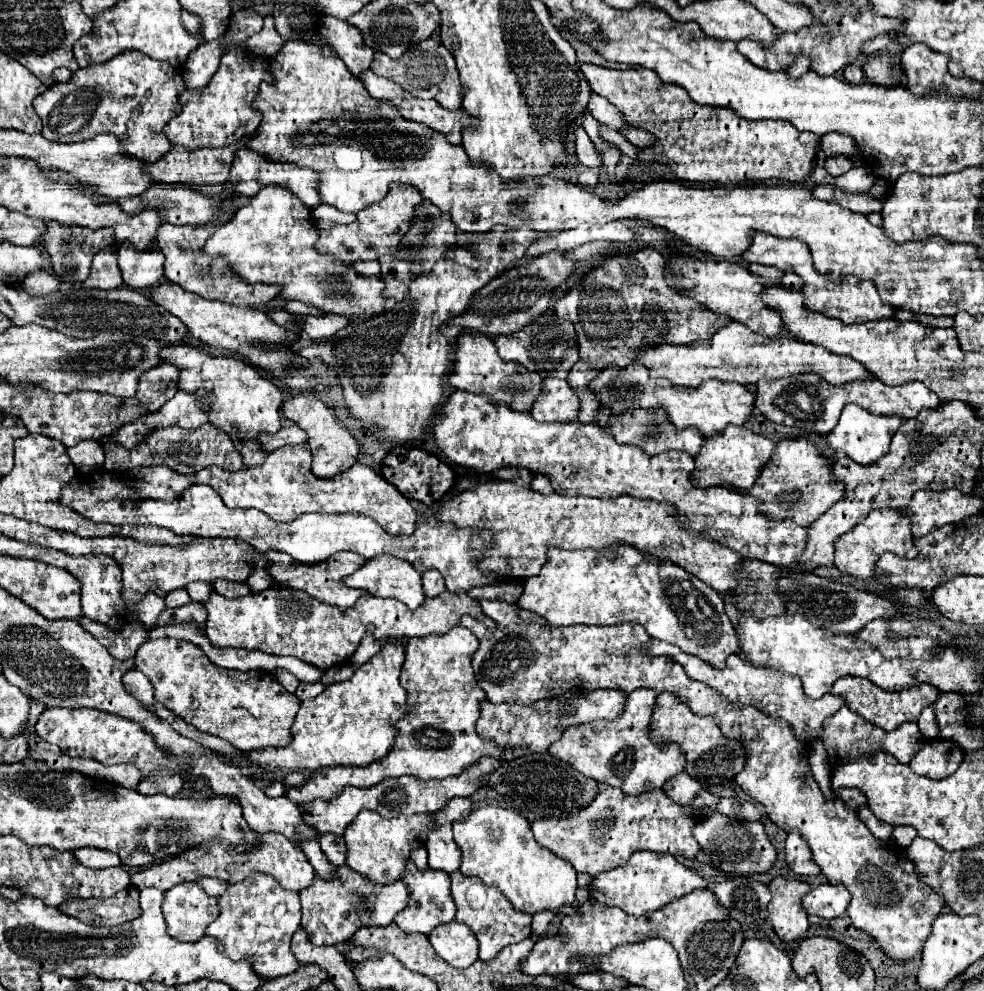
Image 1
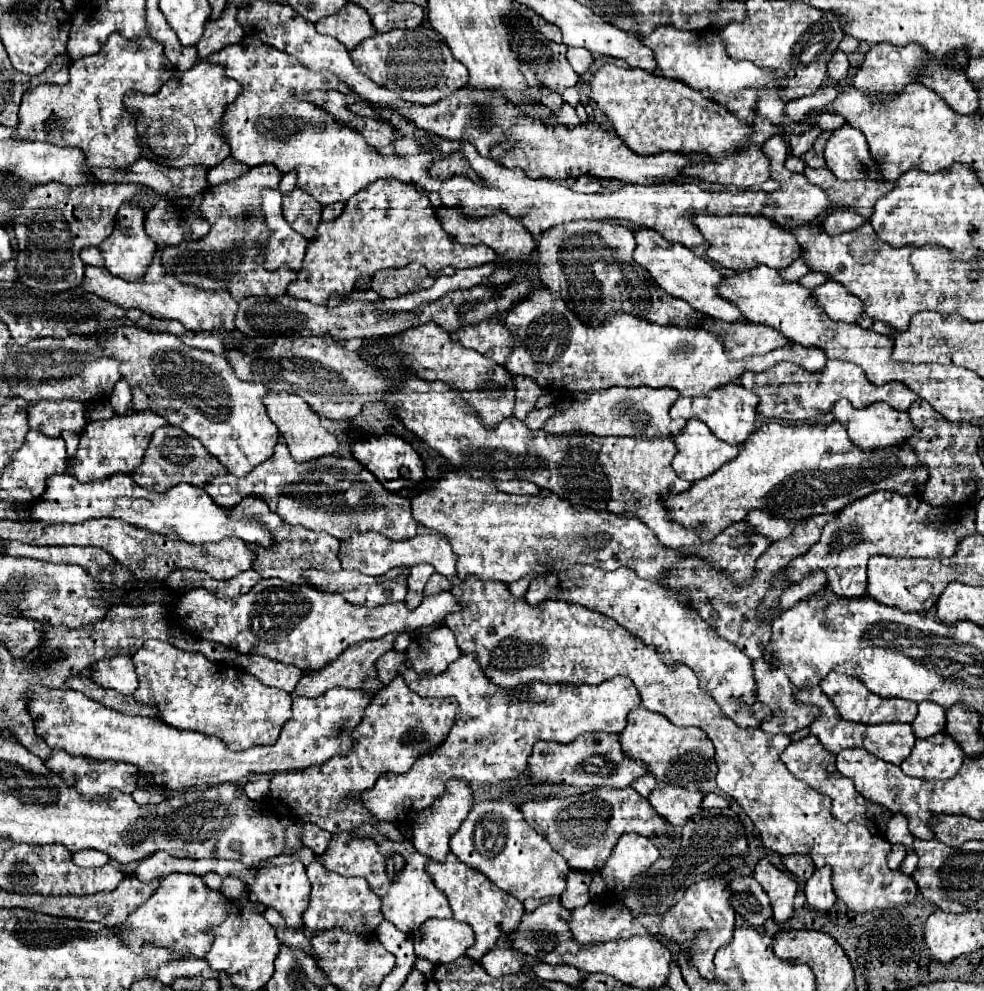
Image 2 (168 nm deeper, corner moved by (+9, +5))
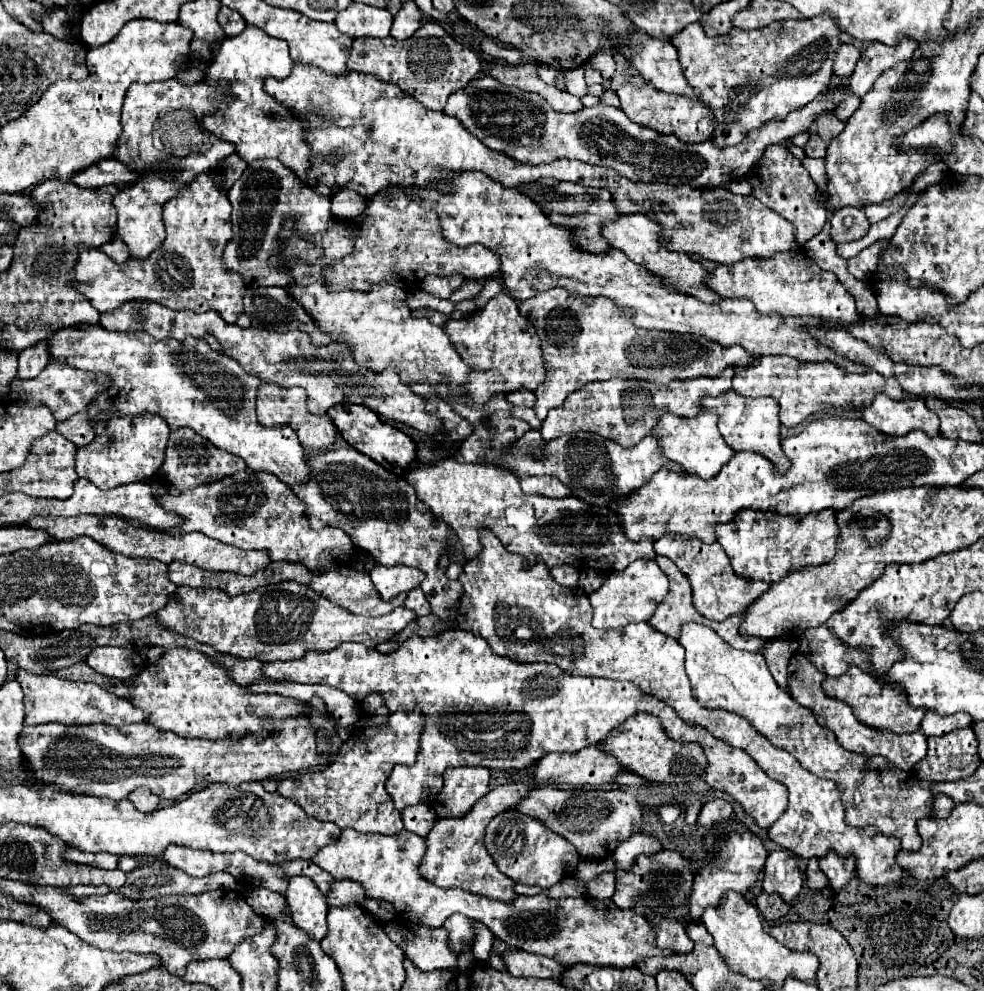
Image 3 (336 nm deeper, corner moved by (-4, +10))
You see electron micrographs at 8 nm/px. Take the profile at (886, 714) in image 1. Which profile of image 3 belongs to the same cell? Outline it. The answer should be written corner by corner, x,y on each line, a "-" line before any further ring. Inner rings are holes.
848,666
848,670
842,674
842,676
836,676
836,678
826,678
822,682
822,688
828,696
834,696
834,698
840,698
842,702
846,702
848,706
852,706
852,712
854,716
866,724
866,726
872,726
872,728
880,728
880,730
890,730
890,732
896,732
896,734
902,734
902,732
916,732
920,730
920,722
926,714
924,708
914,708
908,704
906,693
900,686
878,686
878,682
862,672
858,666

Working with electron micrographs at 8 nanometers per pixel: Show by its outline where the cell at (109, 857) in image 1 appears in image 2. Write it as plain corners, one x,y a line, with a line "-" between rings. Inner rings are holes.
85,849
85,851
77,851
73,855
73,863
77,863
79,867
103,867
109,861
109,857
101,851
93,851
93,849

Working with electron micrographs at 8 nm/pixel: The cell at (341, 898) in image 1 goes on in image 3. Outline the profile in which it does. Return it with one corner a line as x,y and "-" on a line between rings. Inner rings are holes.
348,878
334,880
330,884
330,890
326,894
326,902
330,908
334,906
362,906
366,900
366,890
358,882
352,882

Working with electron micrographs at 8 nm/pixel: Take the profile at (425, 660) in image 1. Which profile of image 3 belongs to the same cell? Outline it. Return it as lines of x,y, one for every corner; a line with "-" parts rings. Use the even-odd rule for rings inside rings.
398,710
398,712
390,712
384,724
378,726
366,726
364,730
358,728
358,732
354,732
340,748
340,752
336,754
336,760
332,764
328,764
324,770
314,770
314,772
298,772
292,774
284,780
280,780
278,792
284,798
290,798
292,802
296,802
306,814
310,814
312,818
318,820
326,820
326,822
334,822
340,828
354,828
358,832
380,832
380,834
398,834
400,830
404,830
402,824
402,816
400,812
396,812
392,808
392,802
388,802
388,792
384,788
392,768
396,764
414,764
418,750
420,750
420,734
422,734
422,726
424,726
424,718
420,710

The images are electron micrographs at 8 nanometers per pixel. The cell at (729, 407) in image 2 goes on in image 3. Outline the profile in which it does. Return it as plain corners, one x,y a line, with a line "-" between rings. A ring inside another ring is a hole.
728,390
726,394
720,396
706,396
700,400
700,410
706,412
714,412
720,420
718,420
718,428
724,436
724,440
730,444
730,448
734,448
736,452
740,450
750,450
750,452
758,452
766,458
770,458
774,462
774,466
778,466
778,470
788,470
788,460
782,454
780,448
780,420
778,420
778,402
774,402
774,398
762,396
762,398
746,398
734,390

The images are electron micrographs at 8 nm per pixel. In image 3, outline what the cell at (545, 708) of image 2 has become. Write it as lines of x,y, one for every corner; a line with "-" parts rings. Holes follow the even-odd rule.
446,630
440,636
422,638
412,636
398,650
390,654
380,654
378,650
366,650
366,646
358,642
344,642
342,646
330,652
308,652
298,660
290,662
270,662
264,664
262,672
272,680
290,680
304,684
328,684
342,692
346,692
356,702
362,702
366,694
380,692
384,696
384,704
390,710
424,710
426,726
420,738
420,752
414,766
394,766
386,790
392,796
394,808
404,810
414,804
432,804
442,790
442,774
450,766
484,766
488,770
524,770
538,762
546,752
578,752
590,744
602,742
610,730
624,724
630,716
638,712
652,712
662,718
668,734
674,740
690,740
704,746
708,756
706,782
714,790
722,790
730,794
736,802
744,806
748,814
754,816
760,828
768,828
776,822
786,806
788,806
788,790
768,778
764,770
742,750
728,746
726,742
714,738
710,732
700,726
690,726
684,722
676,710
666,706
662,700
654,698
640,690
634,682
622,682
612,678
584,678
584,676
566,676
558,666
518,666
518,662
510,662
498,654
494,654
484,638
472,636
464,630

